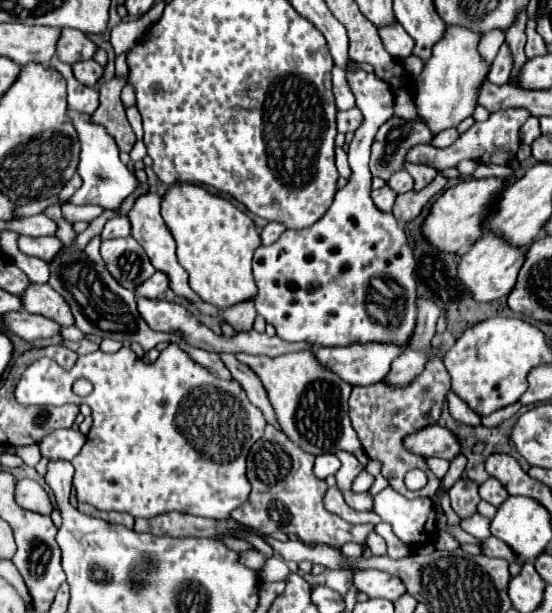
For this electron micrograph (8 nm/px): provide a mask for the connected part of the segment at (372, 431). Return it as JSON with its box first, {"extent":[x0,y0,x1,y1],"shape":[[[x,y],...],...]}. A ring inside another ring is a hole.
{"extent":[350,358,450,498],"shape":[[[430,358],[424,372],[418,378],[414,378],[414,382],[406,388],[394,390],[382,382],[352,388],[352,394],[350,394],[352,426],[358,432],[358,438],[364,446],[368,458],[376,458],[382,462],[382,476],[388,480],[388,484],[394,490],[398,490],[406,498],[418,498],[418,496],[432,498],[436,494],[436,488],[440,486],[440,480],[428,470],[428,466],[424,464],[424,458],[408,452],[402,446],[402,438],[406,434],[412,434],[412,432],[428,426],[428,424],[434,424],[440,418],[440,412],[442,412],[448,392],[450,392],[450,376],[448,376],[446,366],[438,358]],[[414,468],[418,468],[426,474],[428,484],[422,490],[412,492],[406,488],[404,476],[406,476],[406,472],[410,472]]]}

